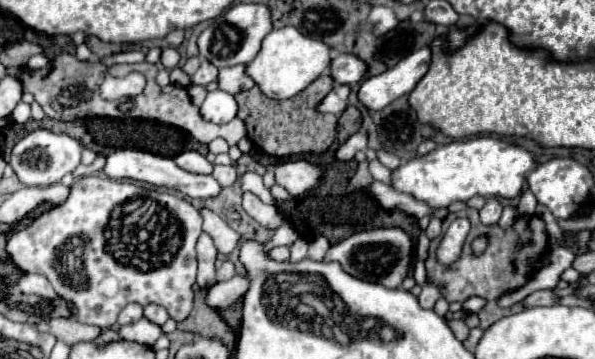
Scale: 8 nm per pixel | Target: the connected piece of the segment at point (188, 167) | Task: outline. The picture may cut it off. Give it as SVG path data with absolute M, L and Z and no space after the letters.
M184 151L176 157L176 165L182 167L188 173L200 173L200 175L210 175L214 171L214 165L208 163L206 157L202 157L198 151Z

